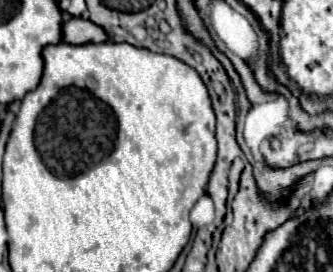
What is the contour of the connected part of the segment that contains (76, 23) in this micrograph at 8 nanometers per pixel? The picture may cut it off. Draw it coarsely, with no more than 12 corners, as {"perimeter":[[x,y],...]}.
{"perimeter":[[89,20],[63,22],[63,42],[99,44],[107,34]]}

